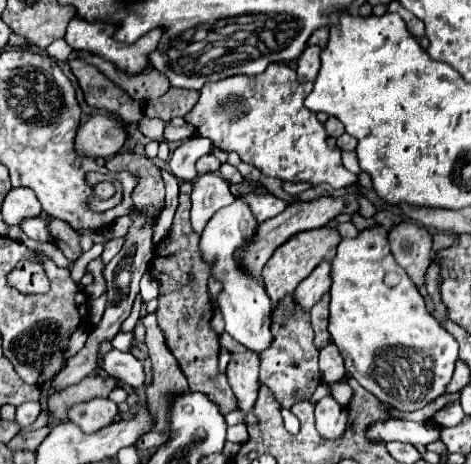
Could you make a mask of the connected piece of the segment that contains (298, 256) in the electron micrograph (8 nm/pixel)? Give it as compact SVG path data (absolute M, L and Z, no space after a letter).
M321 227L321 229L311 229L311 231L303 231L297 233L295 237L291 237L289 241L285 241L281 247L277 247L277 251L271 255L271 259L265 263L263 267L263 285L267 295L271 297L273 305L279 303L285 295L293 293L293 289L311 275L311 271L323 263L323 261L333 261L337 245L339 245L341 237L335 229L329 227Z

